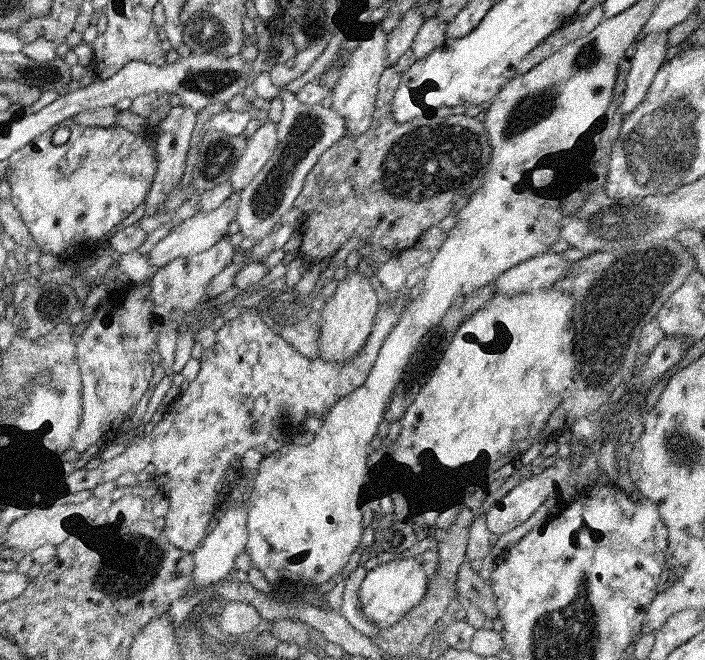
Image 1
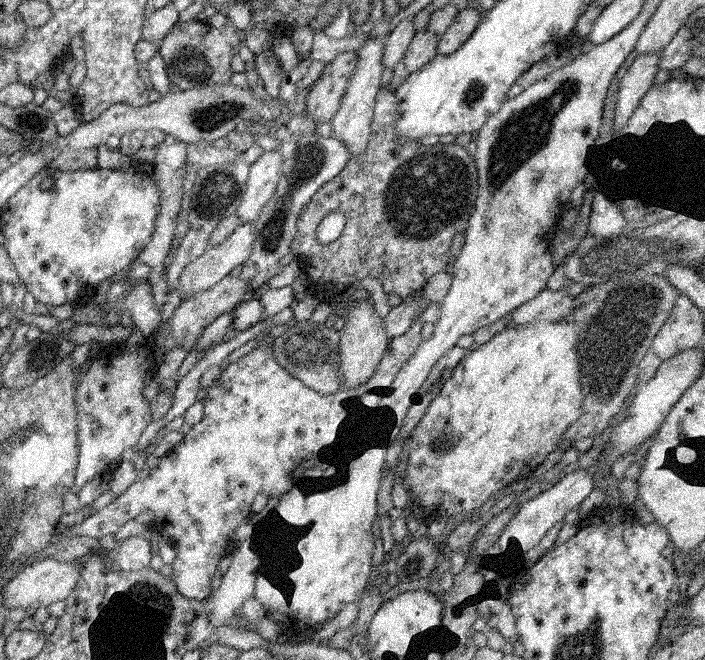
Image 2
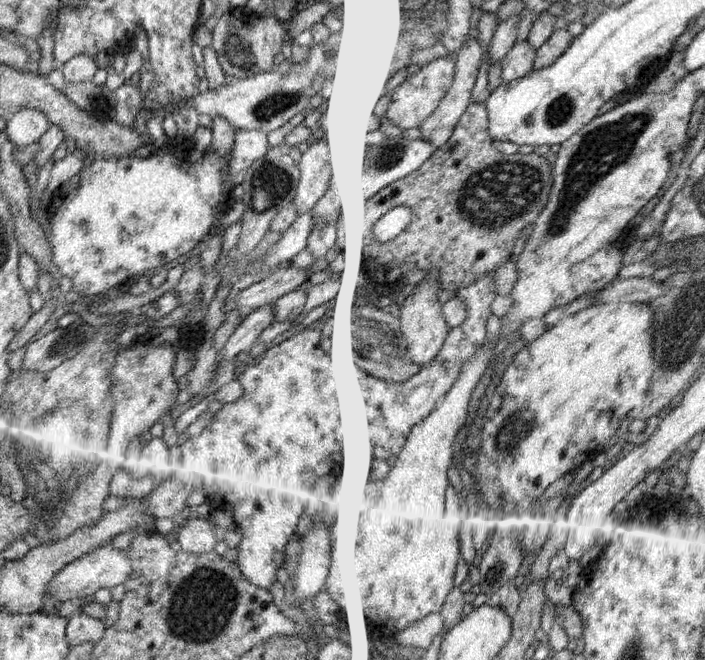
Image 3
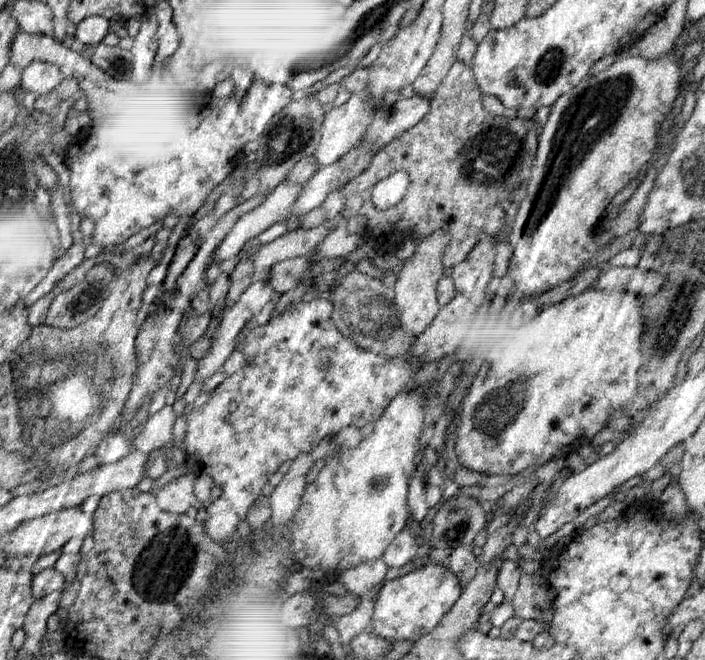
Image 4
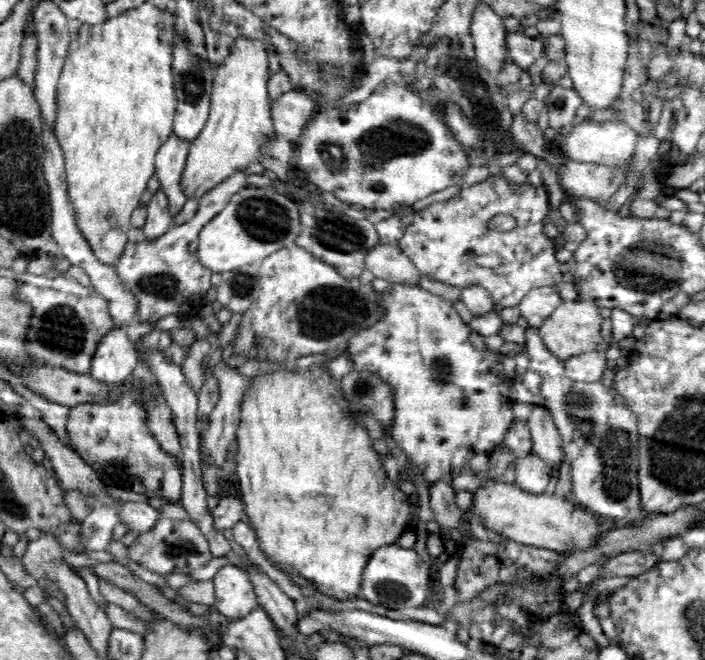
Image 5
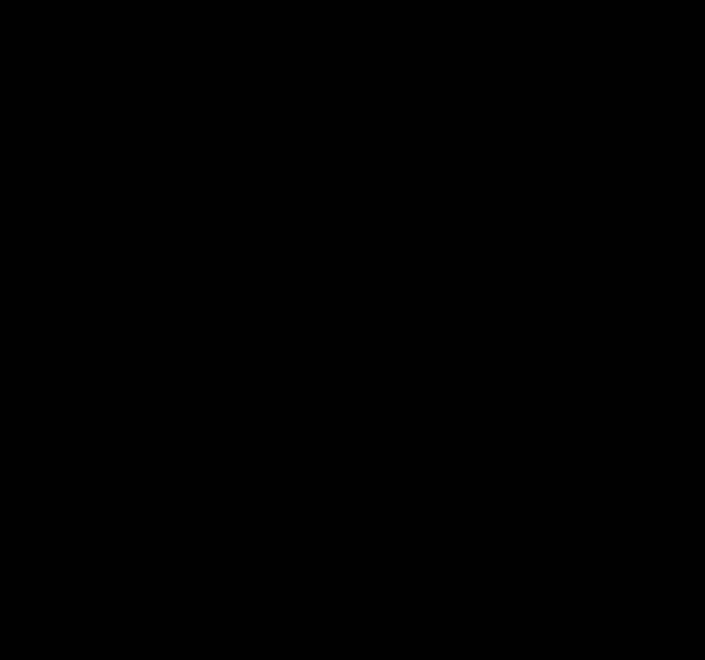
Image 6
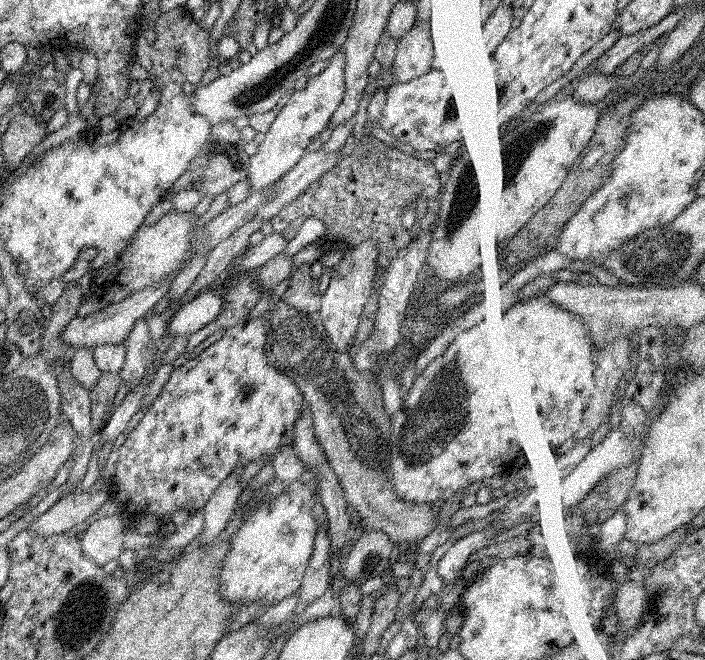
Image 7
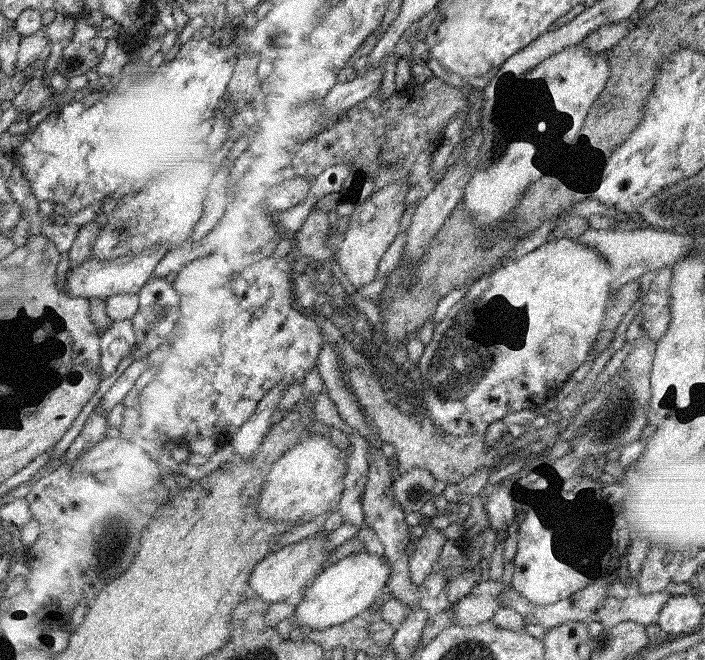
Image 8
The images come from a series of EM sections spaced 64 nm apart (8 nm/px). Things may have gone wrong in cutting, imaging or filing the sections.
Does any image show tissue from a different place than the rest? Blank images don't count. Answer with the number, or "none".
5

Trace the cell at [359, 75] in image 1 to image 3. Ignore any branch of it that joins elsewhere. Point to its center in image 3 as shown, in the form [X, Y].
[438, 129]

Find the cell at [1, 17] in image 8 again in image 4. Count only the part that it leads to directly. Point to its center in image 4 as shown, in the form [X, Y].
[34, 17]

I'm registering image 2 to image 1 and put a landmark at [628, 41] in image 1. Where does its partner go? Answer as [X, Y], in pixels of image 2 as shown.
[610, 72]

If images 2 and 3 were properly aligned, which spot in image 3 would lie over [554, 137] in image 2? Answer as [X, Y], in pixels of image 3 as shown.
[636, 152]

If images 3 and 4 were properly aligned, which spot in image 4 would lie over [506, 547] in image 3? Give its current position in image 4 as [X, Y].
[465, 511]

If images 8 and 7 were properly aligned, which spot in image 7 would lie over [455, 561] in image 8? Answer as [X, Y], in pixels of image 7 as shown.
[405, 626]

